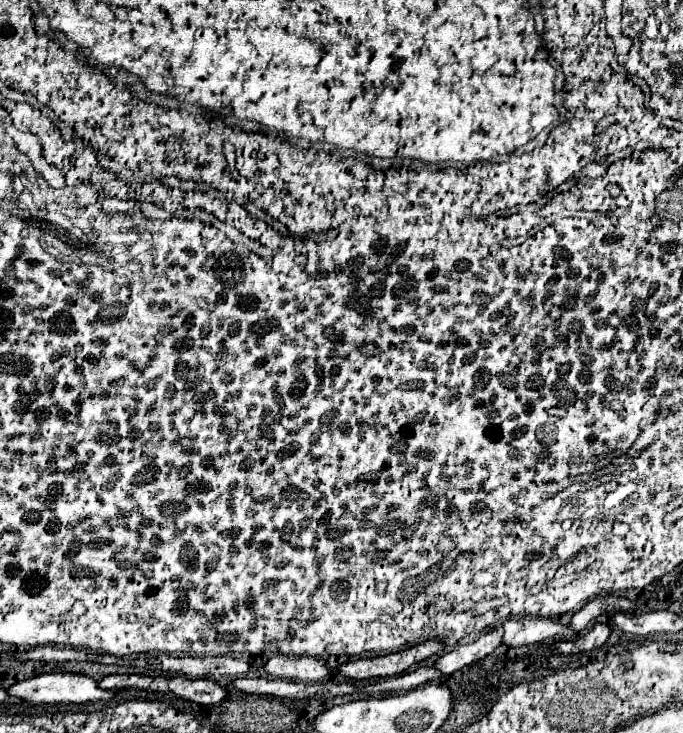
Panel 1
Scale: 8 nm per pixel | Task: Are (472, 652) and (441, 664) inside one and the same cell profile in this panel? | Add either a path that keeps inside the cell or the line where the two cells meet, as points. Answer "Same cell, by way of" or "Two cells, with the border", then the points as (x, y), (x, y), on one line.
Same cell, by way of (457, 659)

